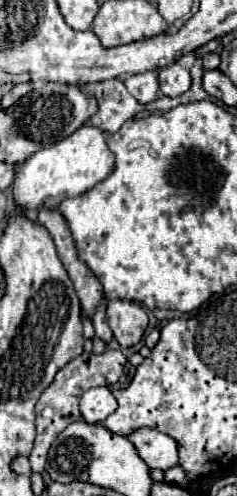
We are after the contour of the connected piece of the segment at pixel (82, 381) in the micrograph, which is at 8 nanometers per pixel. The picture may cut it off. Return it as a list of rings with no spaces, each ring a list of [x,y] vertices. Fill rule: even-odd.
[[[105,350],[103,354],[87,354],[83,352],[81,356],[73,358],[67,366],[63,366],[57,376],[55,382],[43,390],[43,394],[37,400],[35,412],[37,412],[37,438],[35,438],[35,446],[33,452],[29,456],[31,468],[33,472],[43,472],[45,462],[47,462],[47,452],[51,448],[51,444],[55,442],[55,438],[75,420],[81,418],[79,414],[79,398],[83,396],[85,390],[89,390],[91,386],[103,386],[103,384],[115,384],[125,368],[127,358],[123,356],[121,350]]]

